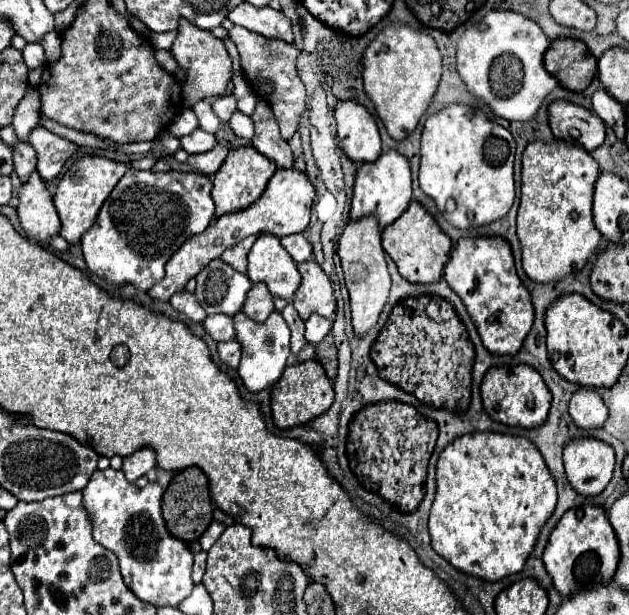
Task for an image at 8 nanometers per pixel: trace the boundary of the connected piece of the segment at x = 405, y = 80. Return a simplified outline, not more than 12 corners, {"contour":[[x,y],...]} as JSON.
{"contour":[[387,25],[363,57],[363,87],[395,141],[441,79],[435,41]]}

